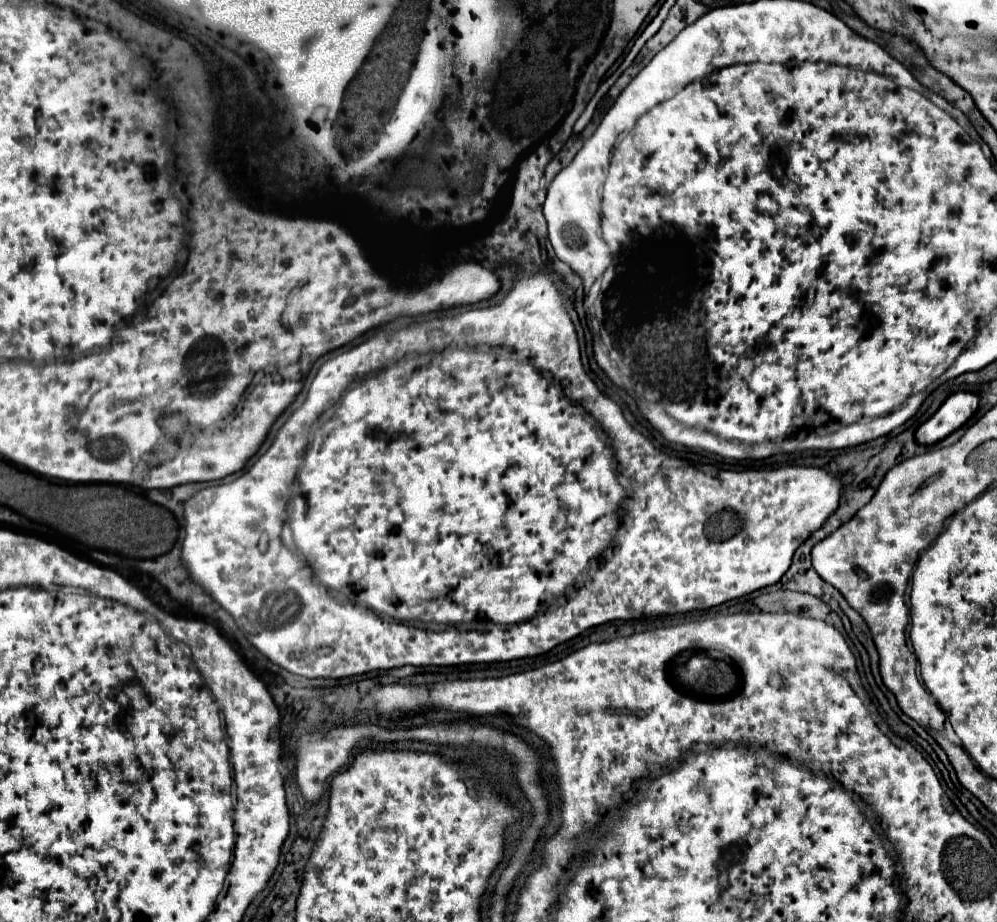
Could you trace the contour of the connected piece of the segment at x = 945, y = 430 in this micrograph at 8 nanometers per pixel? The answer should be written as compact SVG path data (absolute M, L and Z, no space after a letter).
M971 392L951 394L943 402L943 406L917 428L915 432L917 444L933 446L935 442L947 438L951 432L961 428L973 416L977 406L979 406L979 398Z

